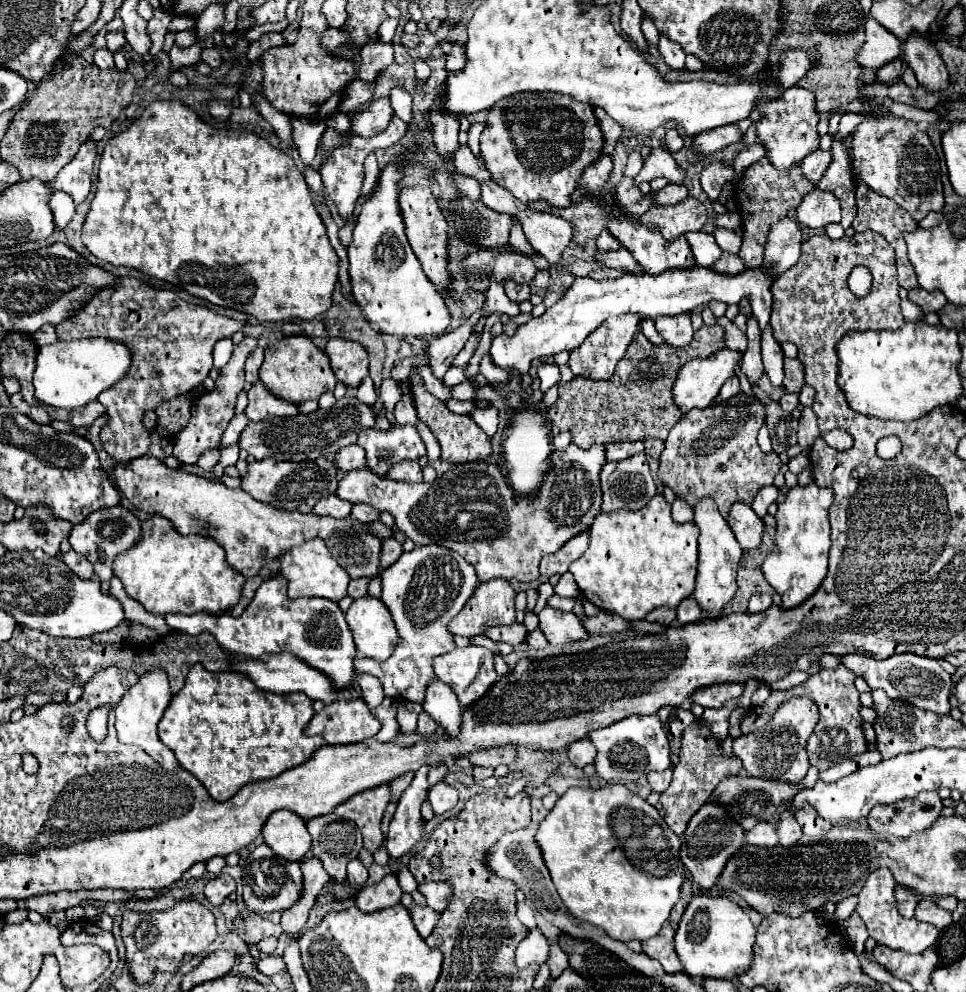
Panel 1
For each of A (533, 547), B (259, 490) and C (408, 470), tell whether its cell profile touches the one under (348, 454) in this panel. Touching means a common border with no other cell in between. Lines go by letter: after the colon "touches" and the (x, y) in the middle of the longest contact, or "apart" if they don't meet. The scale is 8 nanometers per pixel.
A: touches (355, 469)
B: touches (337, 465)
C: apart

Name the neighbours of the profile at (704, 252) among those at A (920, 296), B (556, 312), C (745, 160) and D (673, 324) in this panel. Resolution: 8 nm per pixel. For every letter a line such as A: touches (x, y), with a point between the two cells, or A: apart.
A: apart
B: touches (703, 266)
C: apart
D: apart

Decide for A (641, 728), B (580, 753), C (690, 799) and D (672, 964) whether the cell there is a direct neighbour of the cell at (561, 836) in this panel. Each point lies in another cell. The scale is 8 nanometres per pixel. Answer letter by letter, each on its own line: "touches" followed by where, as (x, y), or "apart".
A: touches (619, 783)
B: apart
C: touches (670, 827)
D: touches (670, 912)

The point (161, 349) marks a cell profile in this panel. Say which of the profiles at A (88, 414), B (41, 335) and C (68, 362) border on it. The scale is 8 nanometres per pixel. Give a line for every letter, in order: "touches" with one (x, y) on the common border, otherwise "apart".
A: touches (103, 406)
B: touches (55, 332)
C: touches (110, 339)

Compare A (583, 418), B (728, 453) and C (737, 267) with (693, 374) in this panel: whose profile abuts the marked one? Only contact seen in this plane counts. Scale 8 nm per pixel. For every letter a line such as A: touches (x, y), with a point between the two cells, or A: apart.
A: touches (680, 369)
B: touches (697, 408)
C: apart

